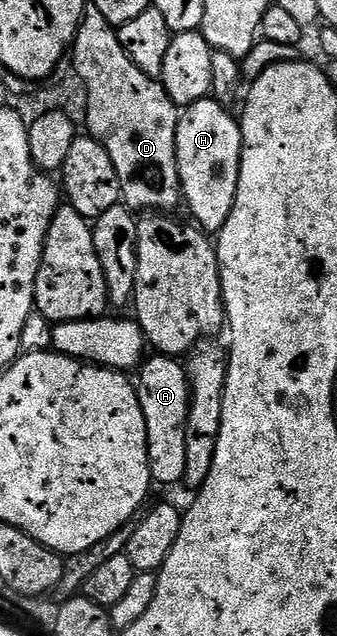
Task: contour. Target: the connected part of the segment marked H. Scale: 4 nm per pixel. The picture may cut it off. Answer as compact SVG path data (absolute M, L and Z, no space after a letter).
M207 97L196 101L191 107L181 112L176 129L176 157L182 182L182 197L185 206L190 206L190 211L194 214L193 222L207 233L221 231L236 201L236 189L240 177L240 157L242 156L242 128L239 120L235 116L233 119L230 115L233 114L227 108L220 106L212 97Z

